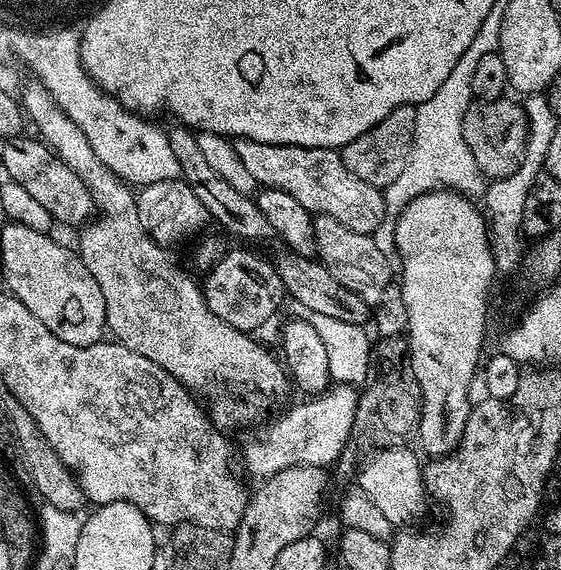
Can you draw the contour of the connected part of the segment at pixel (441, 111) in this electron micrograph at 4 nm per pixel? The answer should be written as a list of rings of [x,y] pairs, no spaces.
[[[478,41],[467,45],[467,50],[463,57],[459,57],[455,69],[451,69],[447,81],[443,81],[443,85],[439,85],[439,89],[435,89],[435,93],[431,93],[427,101],[416,104],[415,141],[413,152],[407,161],[407,169],[403,169],[403,173],[399,173],[399,177],[395,177],[395,181],[391,181],[391,185],[383,191],[386,200],[391,201],[392,206],[394,203],[394,208],[404,207],[416,195],[425,191],[454,189],[467,197],[473,197],[477,190],[482,190],[483,176],[478,156],[471,143],[465,140],[465,118],[469,115],[469,106],[475,103],[472,93],[475,69],[482,56],[494,50],[492,42]]]

